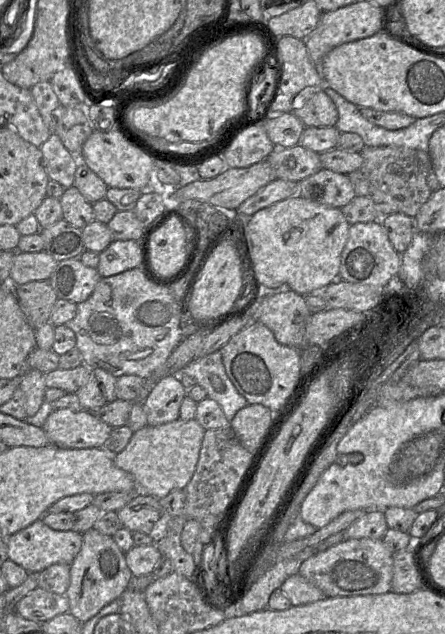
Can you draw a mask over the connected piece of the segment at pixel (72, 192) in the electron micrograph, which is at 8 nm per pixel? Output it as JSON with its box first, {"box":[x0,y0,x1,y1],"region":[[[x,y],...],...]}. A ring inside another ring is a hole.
{"box":[59,185,94,229],"region":[[[74,185],[65,188],[59,200],[63,219],[72,226],[83,229],[94,221],[93,204],[89,203]]]}

